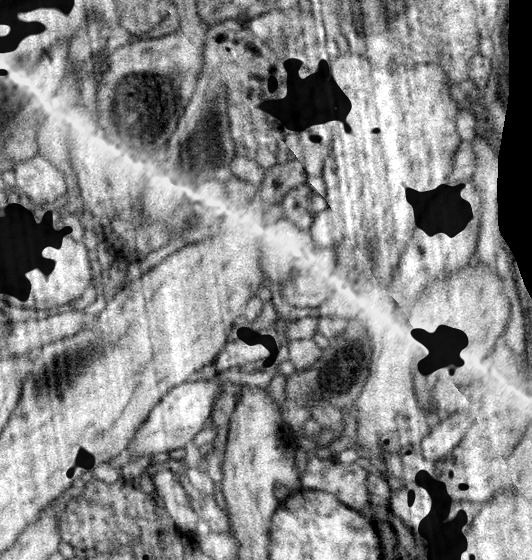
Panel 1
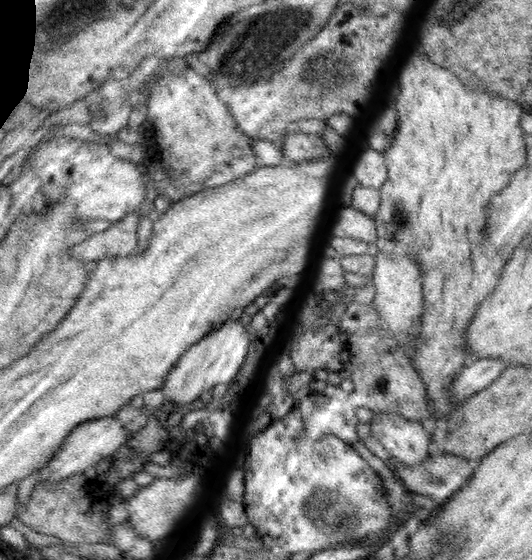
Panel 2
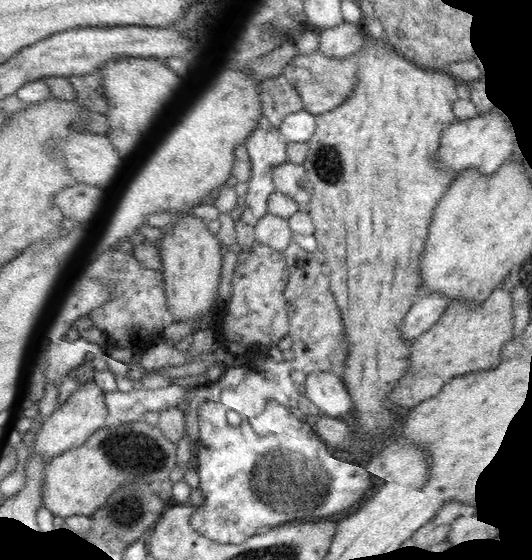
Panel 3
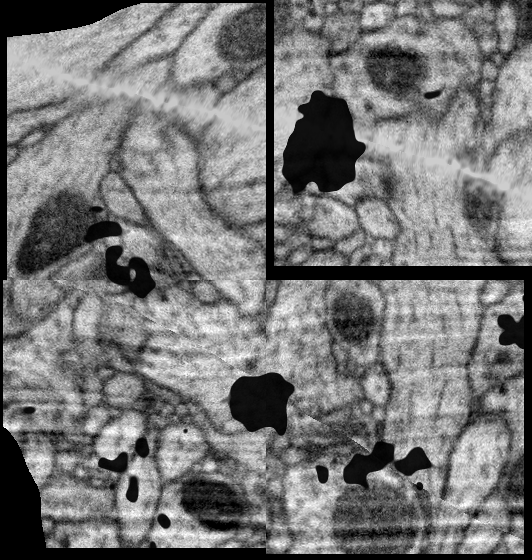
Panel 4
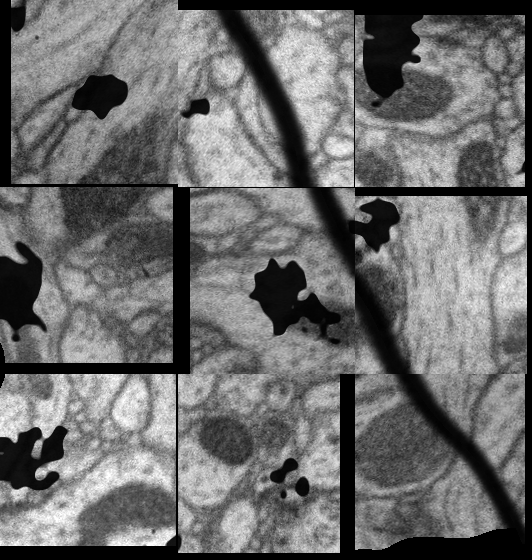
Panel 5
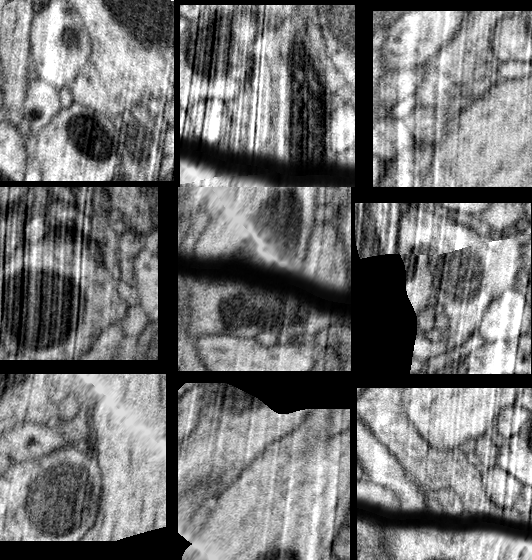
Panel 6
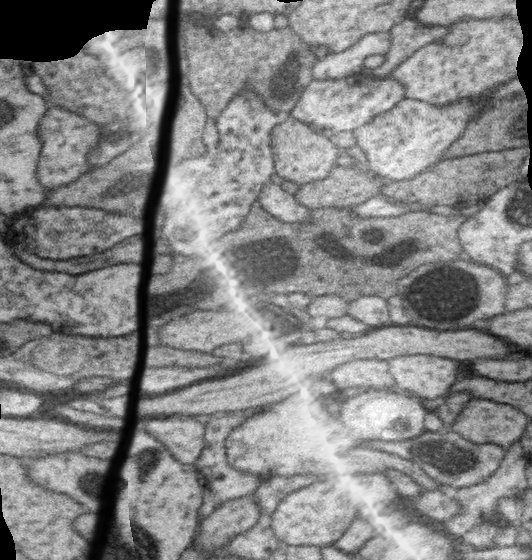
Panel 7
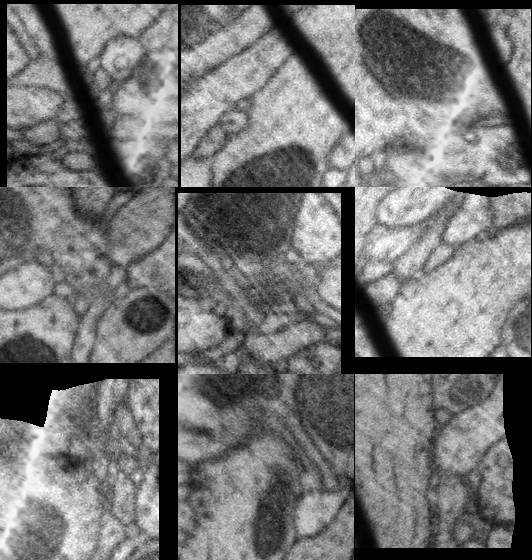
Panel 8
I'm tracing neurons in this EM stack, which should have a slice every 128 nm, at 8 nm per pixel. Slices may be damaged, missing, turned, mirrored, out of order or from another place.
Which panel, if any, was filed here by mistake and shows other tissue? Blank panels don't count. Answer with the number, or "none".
7

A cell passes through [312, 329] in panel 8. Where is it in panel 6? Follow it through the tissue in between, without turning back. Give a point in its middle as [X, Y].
[507, 208]

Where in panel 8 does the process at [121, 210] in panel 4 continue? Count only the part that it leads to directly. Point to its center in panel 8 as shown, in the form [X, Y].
[317, 237]

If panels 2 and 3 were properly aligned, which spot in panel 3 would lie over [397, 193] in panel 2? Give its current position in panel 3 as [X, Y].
[325, 146]

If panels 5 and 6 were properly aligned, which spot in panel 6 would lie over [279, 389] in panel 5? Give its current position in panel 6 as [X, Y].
[133, 85]

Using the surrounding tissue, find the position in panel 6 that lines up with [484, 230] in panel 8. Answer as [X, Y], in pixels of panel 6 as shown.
[522, 52]

